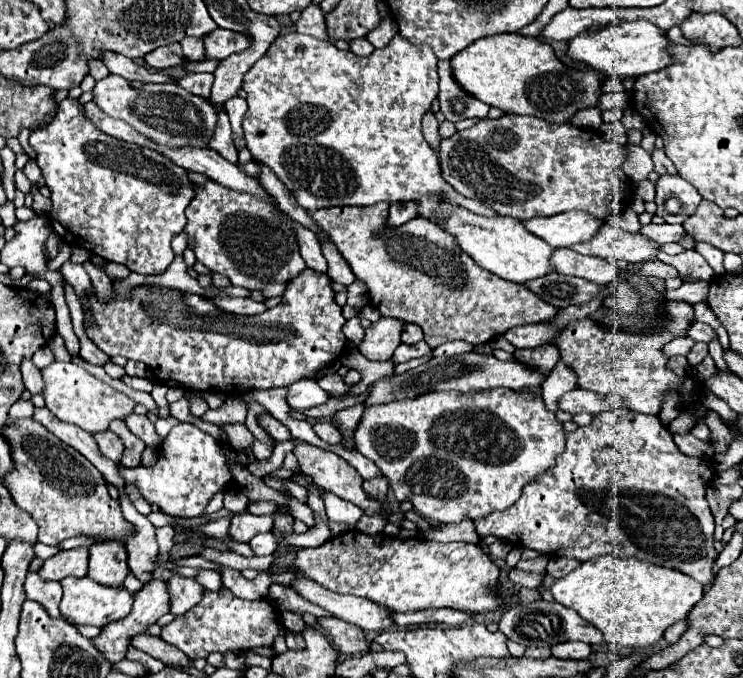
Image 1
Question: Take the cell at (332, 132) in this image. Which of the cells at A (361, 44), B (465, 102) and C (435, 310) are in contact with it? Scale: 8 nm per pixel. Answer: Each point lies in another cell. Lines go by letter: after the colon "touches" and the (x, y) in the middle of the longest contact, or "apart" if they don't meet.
A: touches (359, 55)
B: touches (437, 79)
C: touches (349, 206)

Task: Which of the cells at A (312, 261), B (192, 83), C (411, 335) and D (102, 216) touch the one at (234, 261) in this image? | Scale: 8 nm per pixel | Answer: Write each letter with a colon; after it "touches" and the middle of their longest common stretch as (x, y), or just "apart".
A: touches (298, 245)
B: apart
C: apart
D: touches (188, 205)

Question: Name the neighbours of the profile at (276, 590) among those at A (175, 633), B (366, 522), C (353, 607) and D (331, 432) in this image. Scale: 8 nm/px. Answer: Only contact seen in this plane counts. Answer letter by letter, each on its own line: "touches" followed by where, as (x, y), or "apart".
A: touches (272, 604)
B: apart
C: touches (312, 602)
D: apart

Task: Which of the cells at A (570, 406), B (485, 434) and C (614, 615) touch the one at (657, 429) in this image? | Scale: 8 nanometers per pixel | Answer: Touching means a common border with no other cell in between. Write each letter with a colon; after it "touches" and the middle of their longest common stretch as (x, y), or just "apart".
A: touches (608, 409)
B: touches (527, 483)
C: touches (650, 563)

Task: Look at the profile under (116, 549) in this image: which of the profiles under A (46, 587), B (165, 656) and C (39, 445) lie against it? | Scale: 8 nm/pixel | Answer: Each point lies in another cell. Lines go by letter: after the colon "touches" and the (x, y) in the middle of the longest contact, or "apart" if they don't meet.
A: apart
B: apart
C: touches (110, 539)

